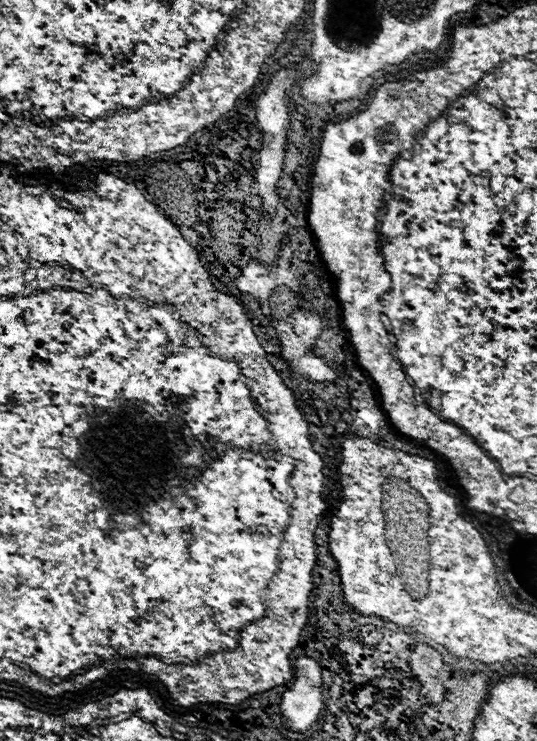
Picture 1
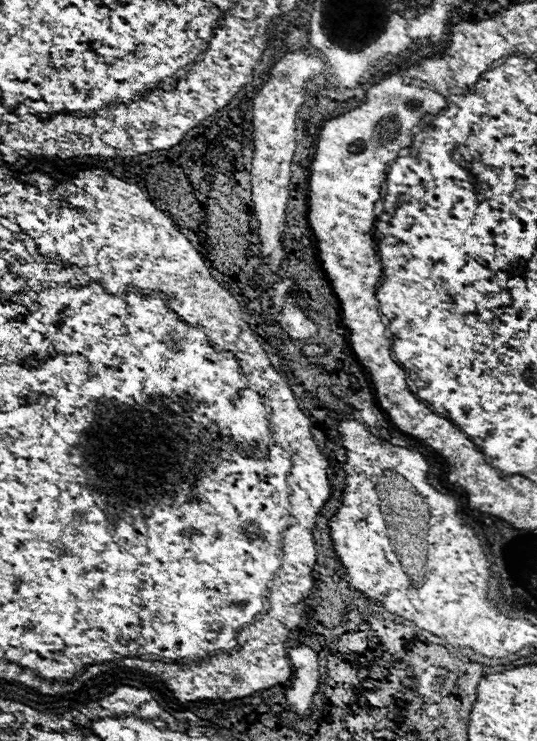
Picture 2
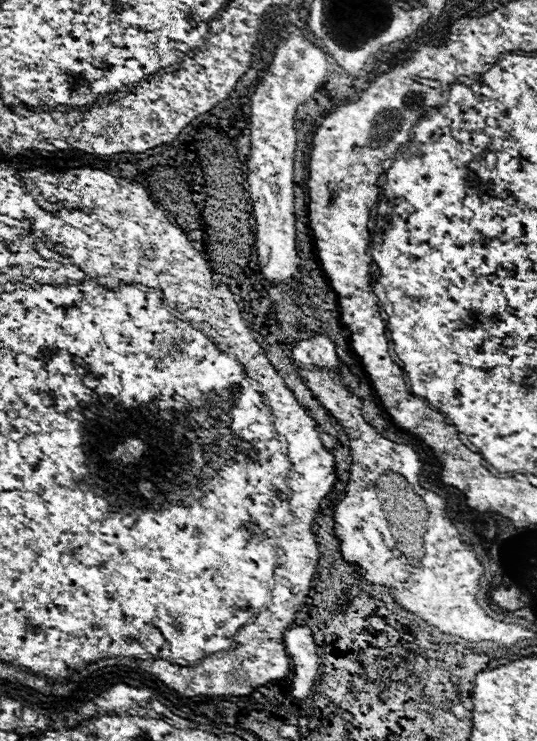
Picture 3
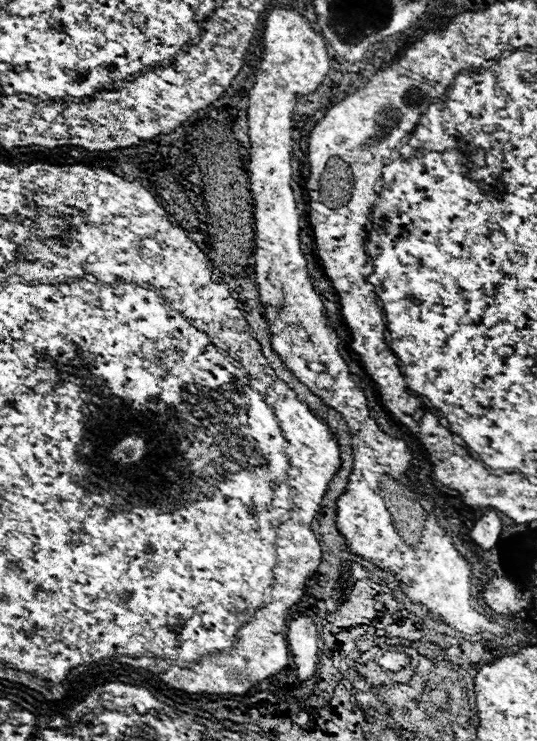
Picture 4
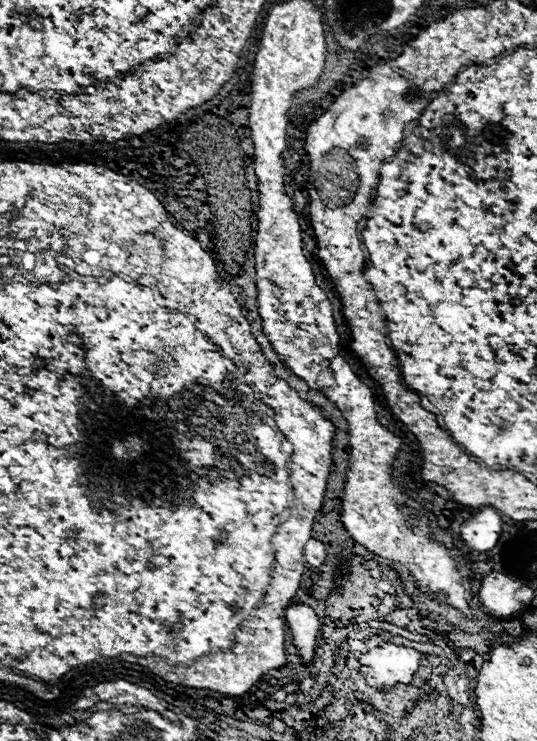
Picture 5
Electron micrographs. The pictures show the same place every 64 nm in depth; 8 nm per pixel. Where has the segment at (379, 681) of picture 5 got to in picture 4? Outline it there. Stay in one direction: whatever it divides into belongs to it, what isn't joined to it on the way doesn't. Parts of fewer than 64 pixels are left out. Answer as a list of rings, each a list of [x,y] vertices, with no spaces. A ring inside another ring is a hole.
[[[384,650],[380,656],[376,656],[376,662],[384,668],[384,670],[400,670],[402,666],[408,664],[408,658],[404,654],[398,654],[394,650]]]

